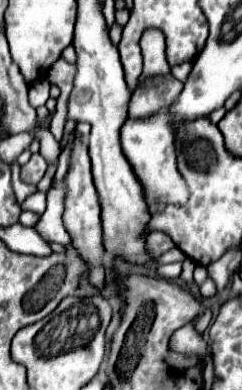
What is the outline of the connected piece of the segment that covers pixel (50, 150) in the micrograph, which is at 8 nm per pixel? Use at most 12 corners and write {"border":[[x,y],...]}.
{"border":[[37,131],[41,155],[49,161],[59,155],[51,131]]}

